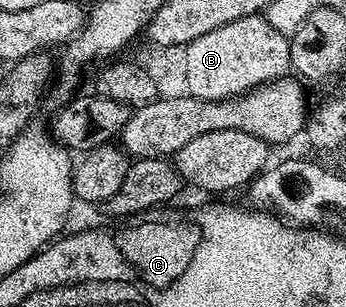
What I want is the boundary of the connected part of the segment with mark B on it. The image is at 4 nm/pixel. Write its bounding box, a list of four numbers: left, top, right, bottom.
[187,16,291,100]

